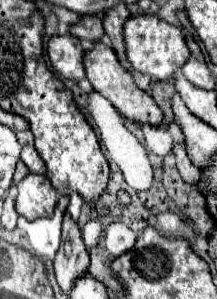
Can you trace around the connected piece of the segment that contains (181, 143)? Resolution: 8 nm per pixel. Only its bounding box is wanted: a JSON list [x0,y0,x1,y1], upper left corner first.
[167,122,201,186]

